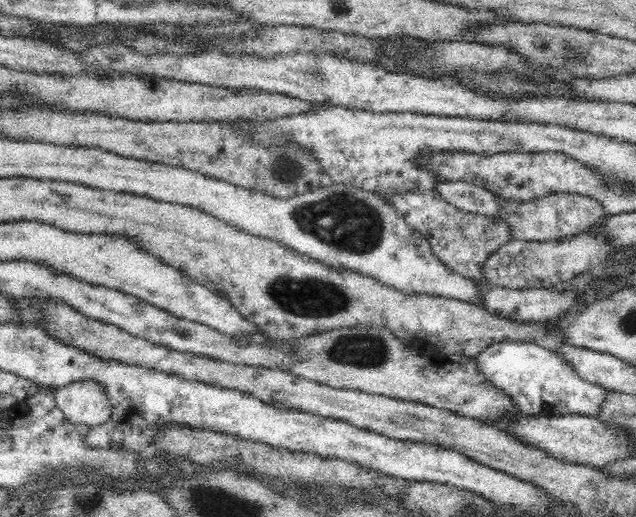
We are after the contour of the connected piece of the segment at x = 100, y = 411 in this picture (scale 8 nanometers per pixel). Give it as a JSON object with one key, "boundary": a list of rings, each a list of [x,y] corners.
{"boundary":[[[79,379],[69,385],[60,387],[55,393],[56,404],[67,416],[67,419],[84,430],[91,425],[101,425],[110,422],[113,406],[108,398],[106,387],[94,379]]]}

